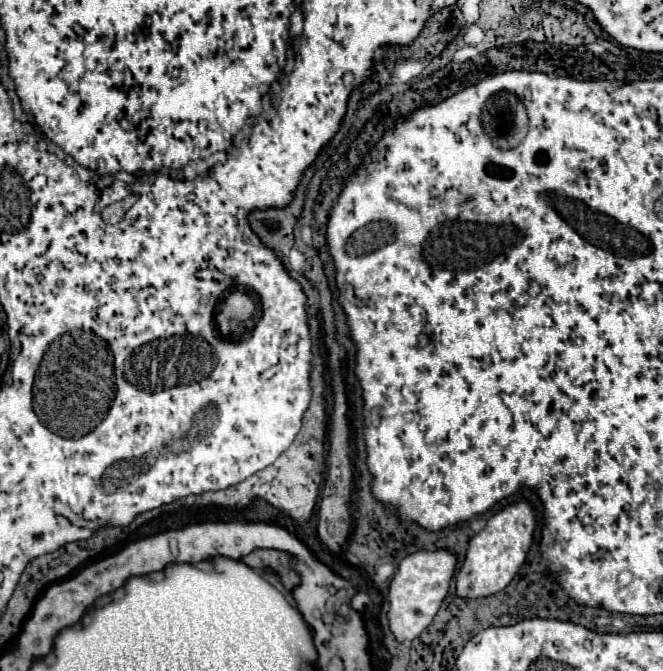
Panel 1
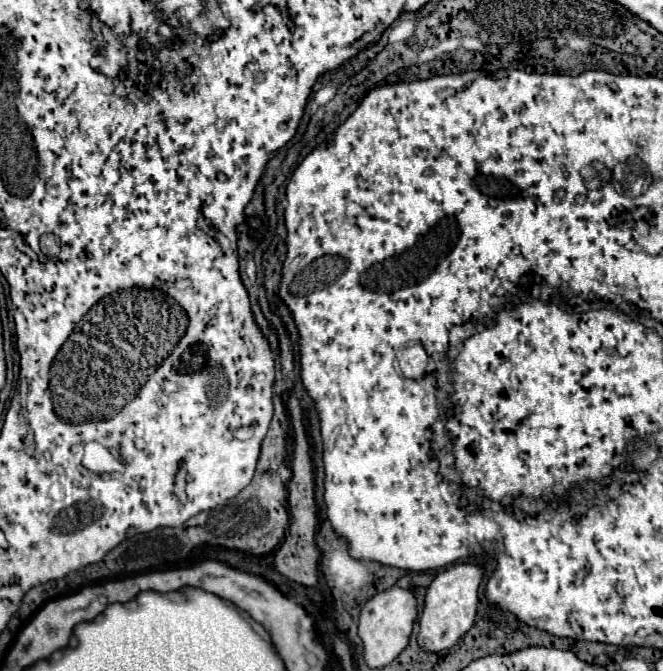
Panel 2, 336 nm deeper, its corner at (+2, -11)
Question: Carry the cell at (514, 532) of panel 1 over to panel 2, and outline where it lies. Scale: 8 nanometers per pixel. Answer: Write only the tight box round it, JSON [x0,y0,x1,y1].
[417,564,483,654]

